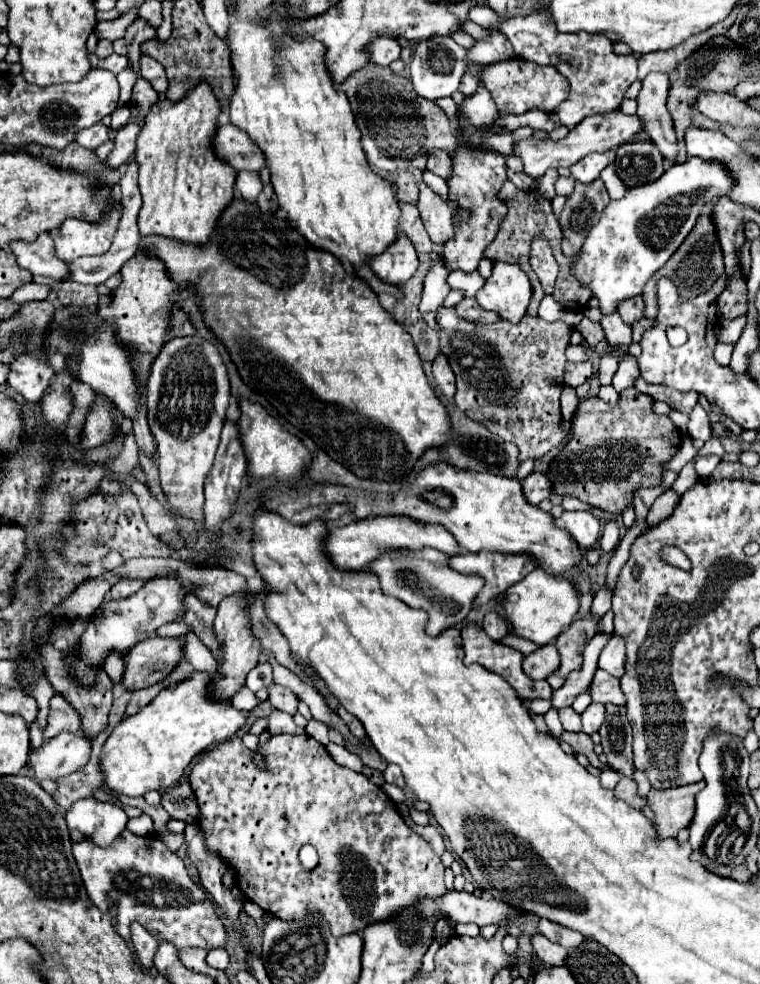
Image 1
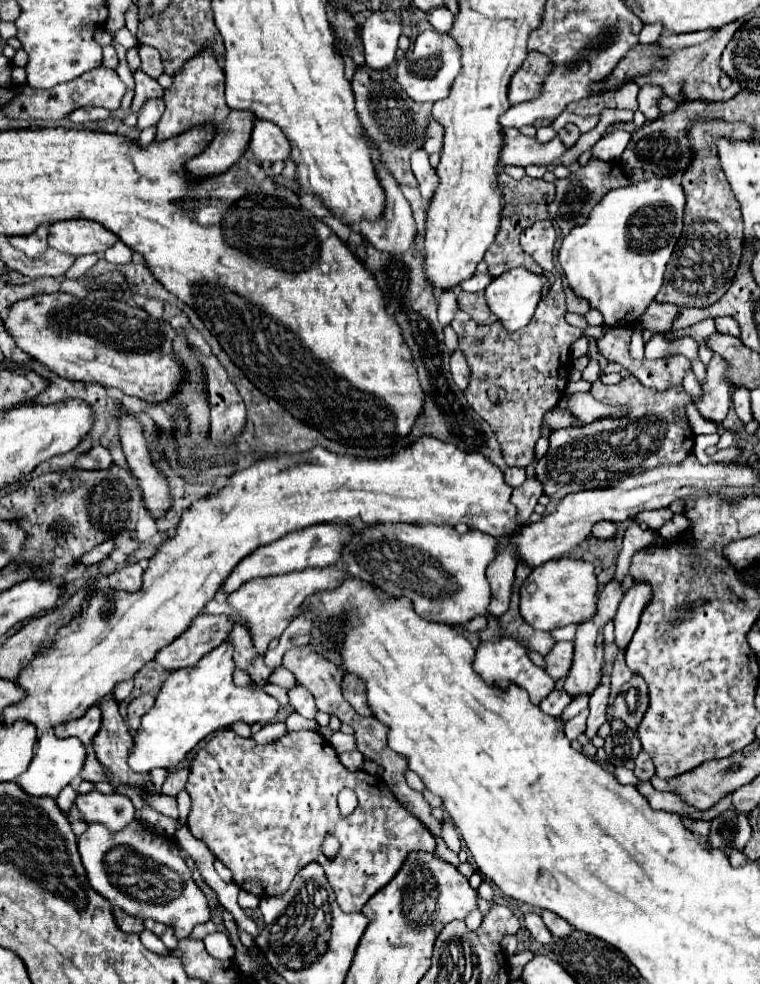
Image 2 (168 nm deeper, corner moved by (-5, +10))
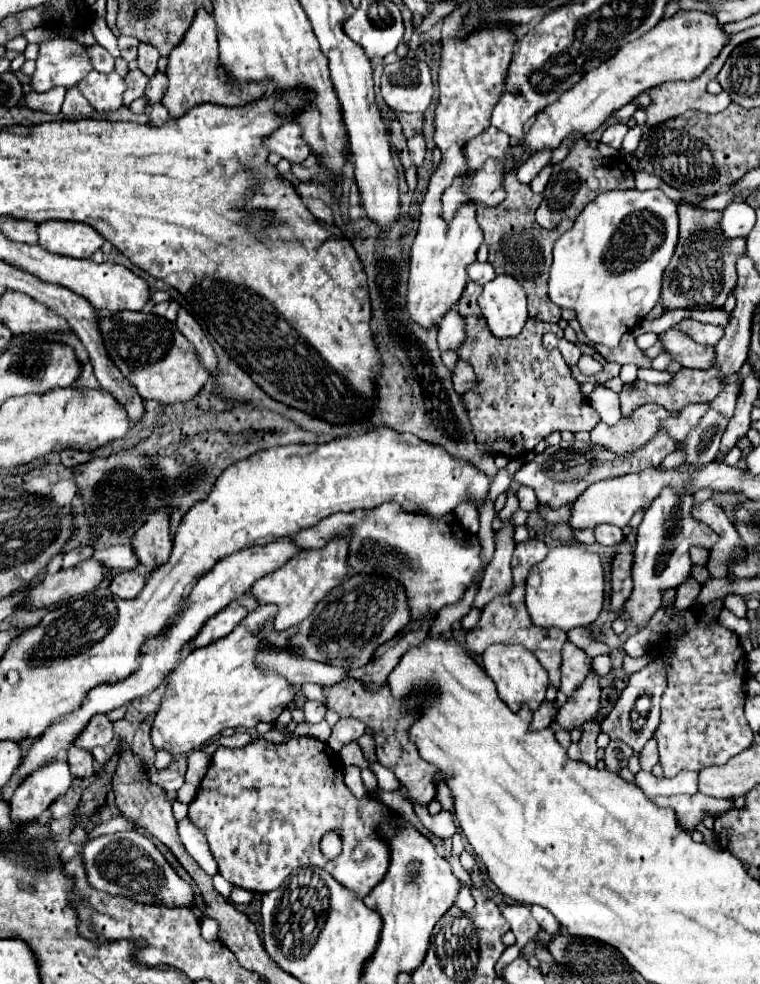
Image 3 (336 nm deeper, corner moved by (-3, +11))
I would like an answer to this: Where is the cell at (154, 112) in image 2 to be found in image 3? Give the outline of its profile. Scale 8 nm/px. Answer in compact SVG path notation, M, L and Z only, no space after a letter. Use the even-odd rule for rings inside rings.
M158 72L156 76L150 78L150 84L148 84L146 92L144 92L144 96L148 98L148 108L154 106L154 104L158 104L162 100L166 88L168 88L168 78L166 78L164 72Z

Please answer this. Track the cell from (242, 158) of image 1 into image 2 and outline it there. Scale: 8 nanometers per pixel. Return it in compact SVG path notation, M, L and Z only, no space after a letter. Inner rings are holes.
M254 121L252 139L250 139L252 155L258 163L264 161L286 161L290 157L290 143L284 137L278 125L268 121Z

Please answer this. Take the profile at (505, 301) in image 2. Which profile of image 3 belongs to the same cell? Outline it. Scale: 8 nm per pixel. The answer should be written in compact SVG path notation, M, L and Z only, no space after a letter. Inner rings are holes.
M500 274L490 280L484 286L478 304L492 334L498 338L516 336L528 320L526 292L510 274Z

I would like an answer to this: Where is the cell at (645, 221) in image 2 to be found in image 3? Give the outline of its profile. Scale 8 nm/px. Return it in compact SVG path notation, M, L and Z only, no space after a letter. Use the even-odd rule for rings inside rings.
M608 190L602 192L580 216L574 226L554 244L548 294L560 308L572 308L588 340L616 348L624 332L632 332L660 298L662 274L678 242L678 204L662 190Z

